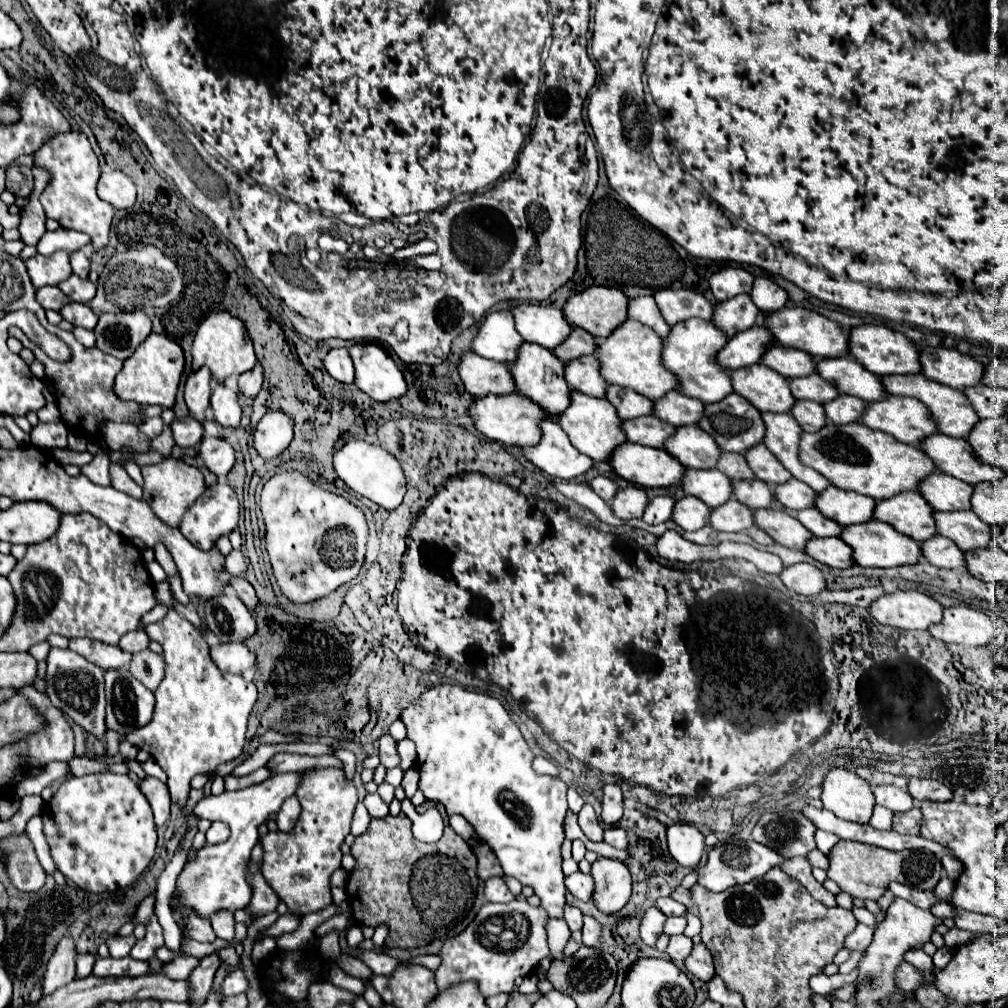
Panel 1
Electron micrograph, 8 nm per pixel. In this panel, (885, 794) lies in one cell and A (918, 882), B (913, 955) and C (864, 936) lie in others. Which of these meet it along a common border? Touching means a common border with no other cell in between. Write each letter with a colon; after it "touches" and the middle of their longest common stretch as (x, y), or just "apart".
A: apart
B: apart
C: apart

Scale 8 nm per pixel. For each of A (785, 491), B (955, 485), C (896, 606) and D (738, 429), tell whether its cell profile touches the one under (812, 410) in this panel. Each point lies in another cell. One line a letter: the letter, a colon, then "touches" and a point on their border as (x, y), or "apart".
A: apart
B: apart
C: apart
D: apart

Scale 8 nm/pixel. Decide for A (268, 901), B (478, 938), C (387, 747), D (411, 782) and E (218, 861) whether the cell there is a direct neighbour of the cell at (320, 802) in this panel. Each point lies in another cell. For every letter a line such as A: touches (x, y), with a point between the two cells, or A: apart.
A: touches (269, 883)
B: apart
C: apart
D: apart
E: touches (298, 784)

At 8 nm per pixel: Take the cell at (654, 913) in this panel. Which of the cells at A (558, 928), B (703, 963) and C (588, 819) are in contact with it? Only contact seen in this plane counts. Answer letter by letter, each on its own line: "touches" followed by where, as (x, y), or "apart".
A: apart
B: apart
C: apart

